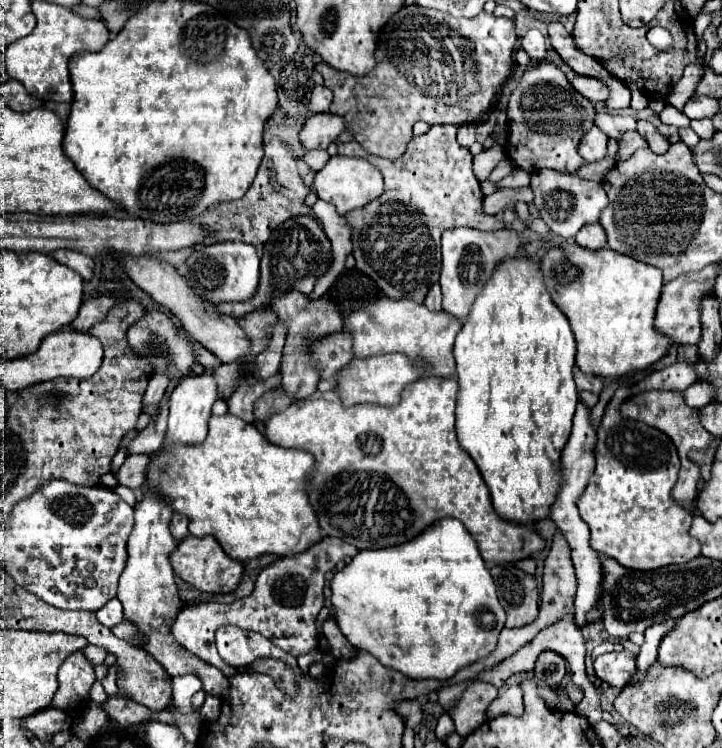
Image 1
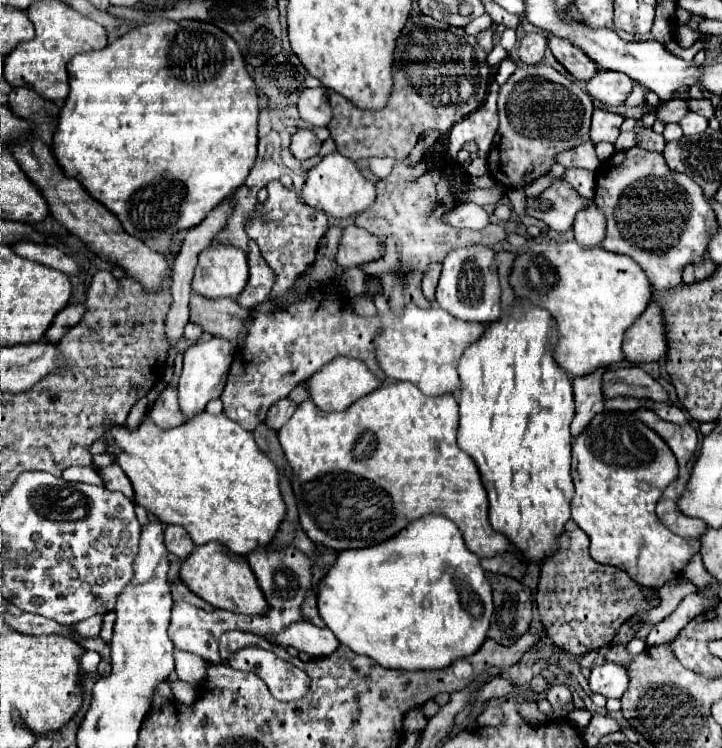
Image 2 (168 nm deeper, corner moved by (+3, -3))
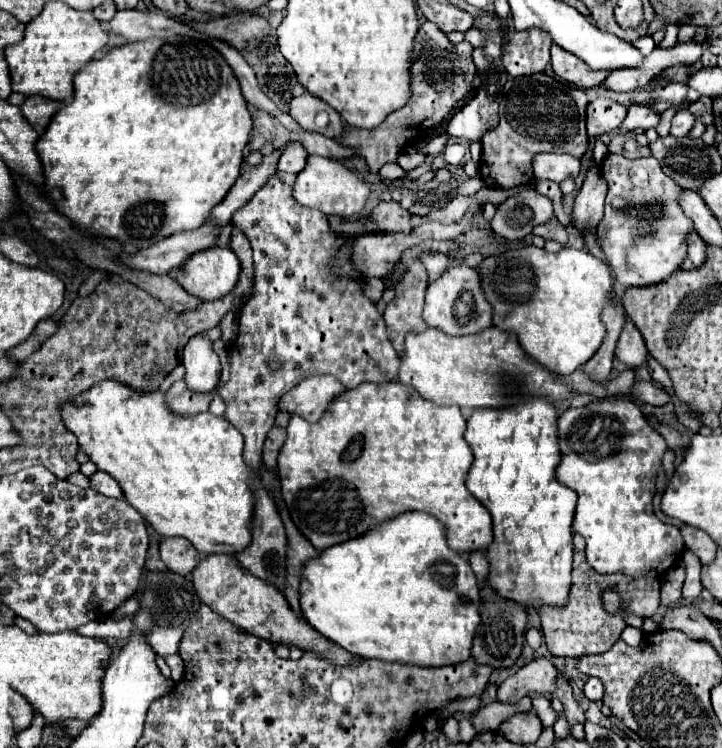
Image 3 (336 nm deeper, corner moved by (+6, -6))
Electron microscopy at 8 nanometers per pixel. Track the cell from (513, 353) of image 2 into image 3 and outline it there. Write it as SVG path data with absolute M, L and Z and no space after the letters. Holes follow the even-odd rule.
M517 396L517 404L505 408L475 408L467 420L465 440L473 450L473 466L467 476L469 492L489 510L493 518L493 544L485 550L491 564L487 584L501 596L521 604L565 604L571 588L571 560L573 560L573 512L577 494L561 484L555 470L561 462L557 436L557 408L547 398Z

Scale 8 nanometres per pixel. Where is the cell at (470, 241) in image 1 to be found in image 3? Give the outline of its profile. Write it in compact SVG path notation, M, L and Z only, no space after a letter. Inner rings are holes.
M457 260L457 264L451 266L439 280L431 282L425 294L423 318L427 326L435 326L453 336L475 334L491 326L493 308L485 300L483 286L481 286L481 274L477 272L477 268L471 268L463 260Z

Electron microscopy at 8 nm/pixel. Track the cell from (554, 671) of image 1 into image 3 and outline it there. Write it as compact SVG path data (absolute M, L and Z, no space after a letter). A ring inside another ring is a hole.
M525 696L515 704L505 704L505 702L493 702L483 706L479 712L473 714L471 722L477 732L495 732L501 722L509 720L509 716L515 716L517 712L527 712L531 708L531 698Z

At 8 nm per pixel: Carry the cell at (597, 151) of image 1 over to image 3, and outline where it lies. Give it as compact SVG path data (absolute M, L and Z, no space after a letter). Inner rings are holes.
M537 154L533 160L535 178L563 182L565 178L575 178L579 174L581 160L565 154Z

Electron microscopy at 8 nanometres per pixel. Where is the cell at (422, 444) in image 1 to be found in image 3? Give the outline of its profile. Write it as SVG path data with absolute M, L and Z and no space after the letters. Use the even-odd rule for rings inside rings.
M395 380L393 382L385 382L385 384L361 384L361 386L353 388L353 390L345 390L343 394L339 394L331 402L329 412L325 412L325 416L319 422L315 422L315 424L309 424L301 416L293 414L291 420L289 420L289 426L287 426L287 440L285 440L283 448L281 448L281 456L277 458L277 464L281 462L281 494L283 494L283 500L287 504L287 508L289 508L289 514L291 514L295 526L313 544L313 548L325 550L329 546L343 544L347 540L359 538L359 536L367 534L369 530L377 528L379 524L383 524L383 522L387 522L391 518L397 518L399 514L419 510L419 512L433 514L437 520L441 520L445 524L445 528L447 528L447 542L449 542L449 546L455 552L487 550L487 546L493 542L491 516L485 510L485 506L479 500L475 500L475 496L469 494L469 490L465 486L465 478L467 478L467 472L471 468L473 454L471 454L469 444L463 438L463 432L465 432L465 418L461 416L459 408L455 408L455 406L437 406L437 404L421 398L415 388L411 388L407 384L401 384L401 382L395 382Z

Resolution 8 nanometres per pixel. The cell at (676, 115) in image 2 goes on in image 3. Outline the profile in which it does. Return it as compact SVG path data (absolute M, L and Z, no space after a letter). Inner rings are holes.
M631 104L631 106L629 106L629 112L627 112L627 118L625 118L623 124L621 124L621 130L631 132L631 130L635 130L635 128L641 128L641 130L657 128L659 120L661 120L661 114L655 112L653 108Z

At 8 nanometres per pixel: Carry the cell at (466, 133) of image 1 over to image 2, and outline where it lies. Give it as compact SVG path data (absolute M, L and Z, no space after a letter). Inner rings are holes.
M492 83L486 101L480 105L480 109L472 111L464 121L456 123L450 129L448 135L447 161L458 163L457 154L464 143L468 141L476 142L478 145L478 155L486 158L490 152L496 129L498 129L498 109L496 109L496 99L498 99L498 85Z

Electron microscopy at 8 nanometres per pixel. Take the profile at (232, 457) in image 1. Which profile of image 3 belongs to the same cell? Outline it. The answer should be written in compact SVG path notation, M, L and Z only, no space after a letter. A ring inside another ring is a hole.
M105 380L105 382L95 384L93 388L83 392L75 400L71 400L69 404L65 404L63 406L63 422L77 436L79 446L81 446L83 452L89 454L89 460L95 462L95 466L99 470L109 472L119 482L127 502L137 512L141 512L141 516L155 528L157 534L161 534L161 536L183 536L201 554L215 554L215 552L237 554L237 552L245 550L251 544L251 522L253 522L253 512L255 512L255 494L253 494L251 486L255 484L255 472L253 472L253 468L249 468L249 464L243 458L243 436L241 436L241 432L237 432L237 428L233 428L223 416L213 416L211 412L201 412L201 414L191 416L191 418L179 418L179 416L173 416L165 408L165 400L163 400L161 392L137 396L135 390L131 390L131 388L127 388L127 386L119 384L119 382L113 382L113 380Z

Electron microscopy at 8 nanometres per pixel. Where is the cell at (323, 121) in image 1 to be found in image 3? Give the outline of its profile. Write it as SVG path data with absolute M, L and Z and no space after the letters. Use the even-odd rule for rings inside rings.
M289 142L283 152L281 152L281 158L279 158L279 164L277 168L283 170L283 172L293 172L293 174L299 174L303 168L305 168L305 162L307 162L307 150L303 148L303 144L299 142Z

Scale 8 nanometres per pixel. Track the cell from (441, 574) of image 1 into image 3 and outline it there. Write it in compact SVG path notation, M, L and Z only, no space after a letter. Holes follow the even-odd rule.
M425 512L401 514L357 540L323 550L319 558L305 564L301 578L301 610L305 620L321 636L359 658L417 666L449 666L463 662L471 656L473 636L481 622L479 606L479 584L469 562L449 548L445 526ZM439 562L451 564L453 574L441 576Z

